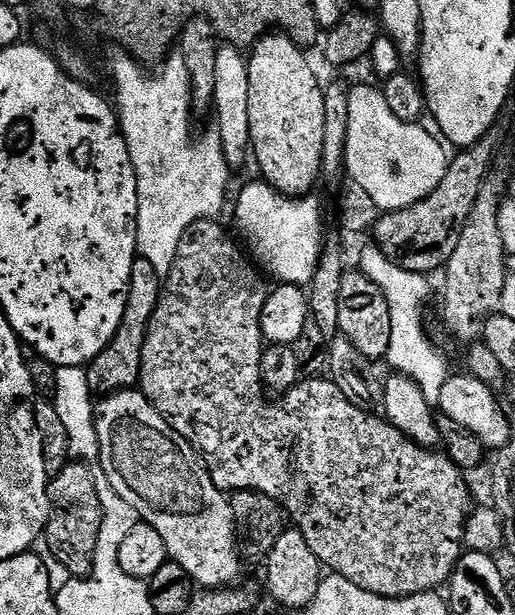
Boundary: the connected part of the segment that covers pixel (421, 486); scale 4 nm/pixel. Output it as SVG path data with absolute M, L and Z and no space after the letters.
M202 219L199 223L193 223L184 233L178 255L170 267L170 274L165 276L162 284L162 296L156 305L156 313L152 313L152 321L148 325L140 380L142 394L146 395L150 404L166 418L168 425L172 425L172 429L176 429L180 437L184 437L195 451L204 456L206 469L221 491L259 491L275 499L286 512L289 522L301 533L304 541L308 541L308 549L316 553L323 568L329 569L335 575L343 575L348 581L352 581L352 585L360 585L360 589L376 593L385 599L403 599L409 595L438 589L441 583L443 586L453 575L454 566L464 554L465 523L472 512L472 504L470 505L470 487L462 476L465 475L463 468L455 465L449 455L420 447L413 439L407 439L400 433L400 429L390 424L389 419L352 405L348 397L344 397L342 390L329 378L303 378L283 394L286 396L283 397L282 403L269 403L266 400L268 391L262 378L264 340L260 317L264 313L268 286L266 287L265 281L262 280L263 272L251 262L247 252L239 246L235 236L231 235L214 219Z

